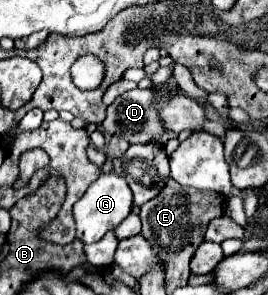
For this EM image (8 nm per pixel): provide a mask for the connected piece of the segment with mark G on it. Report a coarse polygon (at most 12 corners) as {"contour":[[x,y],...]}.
{"contour":[[103,172],[73,206],[77,238],[101,240],[127,218],[131,188]]}

